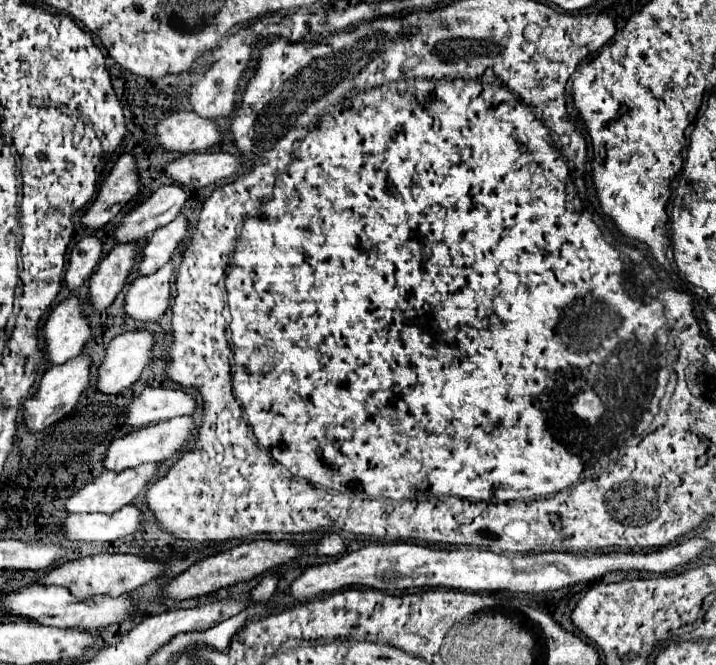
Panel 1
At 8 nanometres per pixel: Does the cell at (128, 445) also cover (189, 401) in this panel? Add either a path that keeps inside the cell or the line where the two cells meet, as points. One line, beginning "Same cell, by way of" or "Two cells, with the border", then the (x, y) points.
Two cells, with the border (136, 429), (145, 426), (150, 426), (159, 423), (160, 421), (173, 419), (177, 416), (192, 416)

